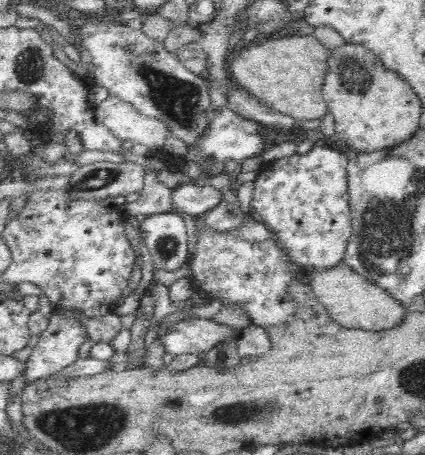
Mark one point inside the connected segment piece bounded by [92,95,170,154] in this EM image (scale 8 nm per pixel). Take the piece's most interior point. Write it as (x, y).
(117, 117)

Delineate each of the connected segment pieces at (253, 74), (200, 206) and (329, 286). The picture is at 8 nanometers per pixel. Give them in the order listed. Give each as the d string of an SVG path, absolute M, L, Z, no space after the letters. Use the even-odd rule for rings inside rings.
M316 34L266 40L260 41L266 46L252 46L230 63L231 78L257 99L266 100L273 109L299 122L322 119L329 113L322 90L330 72L328 60L332 58L332 50L326 48Z
M179 184L172 190L172 210L194 216L203 215L210 209L218 206L224 200L224 192L216 185Z
M344 262L333 267L320 269L308 268L312 292L316 300L325 306L330 316L338 324L360 330L390 330L402 322L406 308L394 300L385 290L366 280L360 273Z

